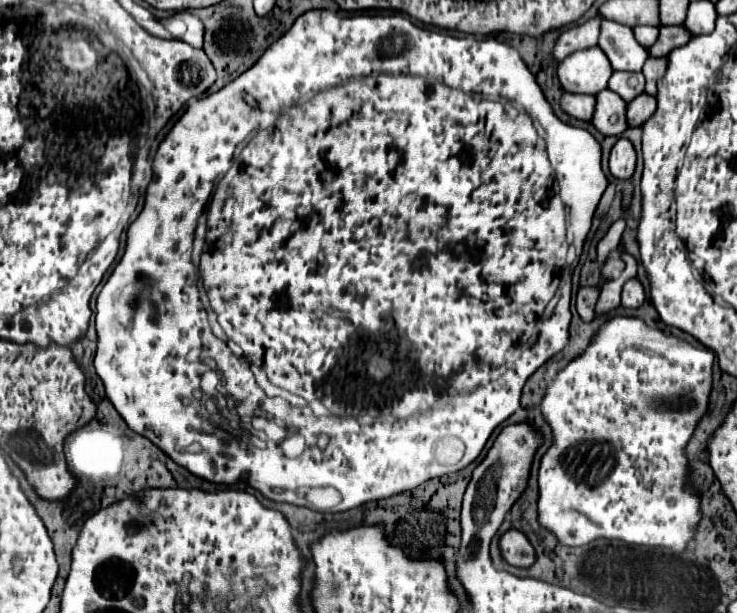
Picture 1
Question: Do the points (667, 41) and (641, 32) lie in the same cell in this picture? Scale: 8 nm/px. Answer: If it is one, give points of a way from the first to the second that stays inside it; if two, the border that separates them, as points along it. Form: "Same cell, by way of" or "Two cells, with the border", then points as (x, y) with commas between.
Two cells, with the border (647, 48), (649, 48), (651, 45), (653, 45), (653, 43), (655, 43), (655, 41), (657, 41), (659, 36), (659, 26)

